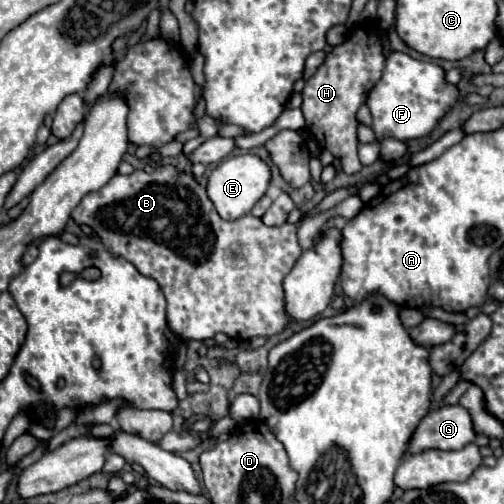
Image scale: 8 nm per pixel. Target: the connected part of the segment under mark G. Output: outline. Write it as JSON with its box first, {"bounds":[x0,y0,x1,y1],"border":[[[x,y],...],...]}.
{"bounds":[408,404,476,454],"border":[[[460,404],[456,406],[442,406],[438,410],[428,412],[422,422],[418,424],[410,446],[408,454],[416,454],[428,448],[436,450],[460,450],[466,444],[474,442],[476,432],[472,426],[470,412],[462,408]]]}

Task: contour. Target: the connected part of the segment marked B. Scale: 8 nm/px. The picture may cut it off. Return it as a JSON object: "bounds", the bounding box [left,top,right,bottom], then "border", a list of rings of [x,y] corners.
{"bounds":[72,166,302,340],"border":[[[156,166],[154,172],[144,172],[144,170],[134,170],[132,174],[128,176],[122,176],[122,174],[116,174],[106,186],[102,186],[100,190],[96,192],[90,192],[86,194],[80,204],[74,208],[72,212],[72,218],[76,220],[76,224],[86,224],[90,226],[98,238],[102,240],[102,244],[108,248],[108,252],[116,258],[126,258],[128,262],[132,262],[136,266],[136,270],[142,274],[142,276],[148,276],[148,278],[154,278],[162,290],[162,294],[166,296],[166,320],[168,320],[168,326],[172,328],[172,332],[180,338],[180,340],[210,340],[214,338],[218,332],[224,332],[228,334],[230,338],[234,340],[250,340],[254,336],[272,336],[272,334],[278,334],[282,332],[288,324],[290,324],[290,316],[286,314],[284,310],[284,290],[282,290],[282,278],[292,270],[292,266],[296,264],[296,260],[300,258],[302,250],[298,246],[298,238],[296,238],[296,230],[298,230],[298,224],[282,224],[282,226],[266,226],[260,218],[252,216],[252,214],[246,214],[238,220],[222,220],[214,208],[214,204],[208,200],[208,194],[206,194],[206,188],[200,186],[192,174],[186,174],[186,172],[180,172],[178,168],[174,166]]]}

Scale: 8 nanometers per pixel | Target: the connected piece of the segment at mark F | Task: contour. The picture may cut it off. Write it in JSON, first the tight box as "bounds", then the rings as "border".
{"bounds":[358,52,460,166],"border":[[[392,52],[386,58],[384,74],[374,84],[368,96],[368,108],[372,114],[372,132],[378,136],[370,144],[358,144],[358,156],[362,166],[374,164],[380,158],[380,142],[384,138],[422,138],[426,136],[460,100],[460,92],[454,84],[446,82],[446,70],[432,62],[416,60],[404,52]]]}

